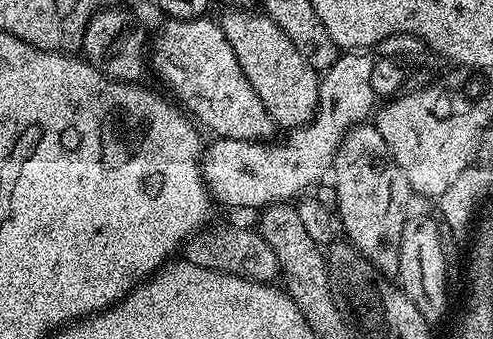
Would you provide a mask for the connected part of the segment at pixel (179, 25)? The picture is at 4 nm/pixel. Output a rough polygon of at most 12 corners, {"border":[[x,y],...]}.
{"border":[[166,18],[147,51],[216,138],[279,131],[216,18]]}

